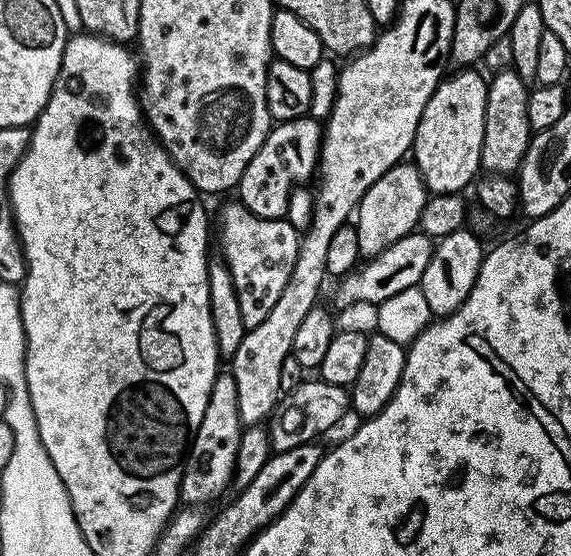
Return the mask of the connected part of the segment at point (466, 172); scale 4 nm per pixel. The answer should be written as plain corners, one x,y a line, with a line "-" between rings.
456,70
452,72
453,76
445,75
434,90
430,102
426,102
426,110
422,110
410,156
429,193
463,193
464,187
468,183
469,187
481,171
488,80
474,71

